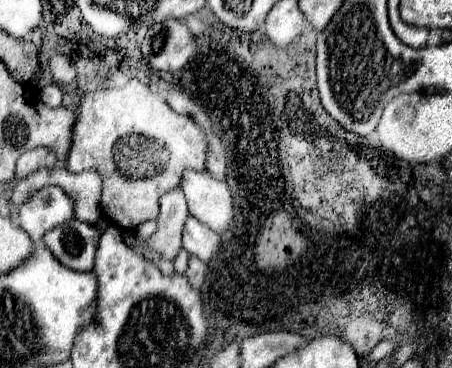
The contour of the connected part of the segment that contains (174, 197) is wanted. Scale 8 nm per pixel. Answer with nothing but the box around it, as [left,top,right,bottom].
[135,189,188,259]

